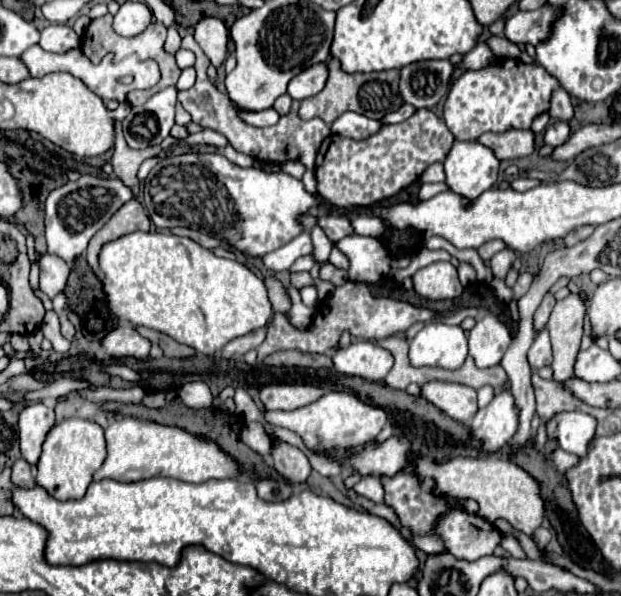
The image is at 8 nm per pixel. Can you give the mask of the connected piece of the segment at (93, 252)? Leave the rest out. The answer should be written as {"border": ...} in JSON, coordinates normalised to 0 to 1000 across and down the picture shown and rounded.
{"border":[[[208,336],[201,339],[179,366],[176,372],[143,403],[143,413],[137,419],[137,430],[140,430],[140,440],[143,446],[156,456],[156,426],[163,419],[163,413],[182,399],[192,399],[195,393],[208,393],[208,389],[221,389],[221,386],[230,386],[237,389],[240,386],[240,366],[237,359],[230,356],[230,346],[221,339],[221,336]]]}

